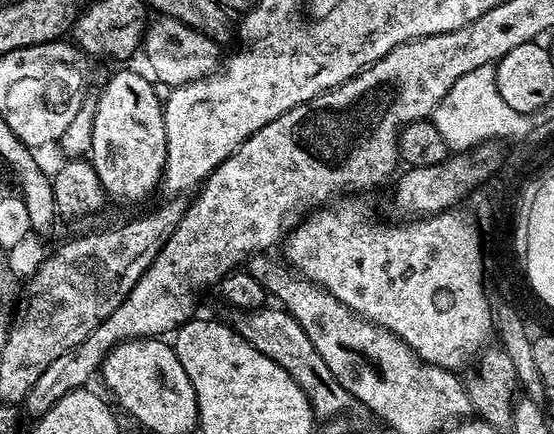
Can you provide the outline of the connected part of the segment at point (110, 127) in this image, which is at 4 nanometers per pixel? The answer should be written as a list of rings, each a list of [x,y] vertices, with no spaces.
[[[118,71],[106,84],[102,87],[102,92],[99,93],[98,99],[94,103],[95,117],[94,124],[92,125],[92,139],[91,149],[88,154],[88,162],[96,169],[96,177],[100,177],[100,185],[104,185],[107,196],[111,200],[114,199],[118,203],[142,203],[150,194],[155,190],[159,190],[162,181],[162,170],[166,168],[166,134],[164,133],[164,117],[162,116],[162,108],[164,106],[163,100],[158,99],[158,95],[154,92],[155,84],[151,82],[145,74],[141,75],[138,71]]]

